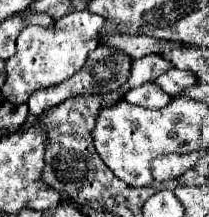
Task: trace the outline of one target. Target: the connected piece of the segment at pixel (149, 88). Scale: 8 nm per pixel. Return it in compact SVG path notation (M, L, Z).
M148 82L148 84L128 90L124 94L124 100L130 104L136 104L136 106L156 110L156 108L164 108L170 102L170 96L156 82Z

